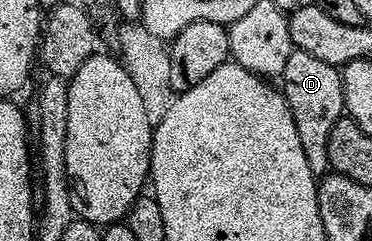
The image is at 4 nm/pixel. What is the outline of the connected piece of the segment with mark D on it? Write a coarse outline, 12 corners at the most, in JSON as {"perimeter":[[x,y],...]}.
{"perimeter":[[294,50],[279,80],[314,176],[346,115],[338,65]]}

